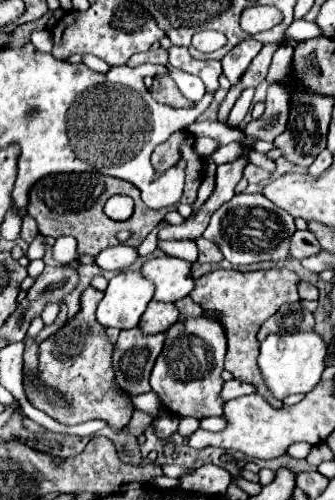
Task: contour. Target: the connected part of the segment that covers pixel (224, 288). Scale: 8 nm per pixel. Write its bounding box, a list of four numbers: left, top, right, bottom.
[189,270,299,408]

